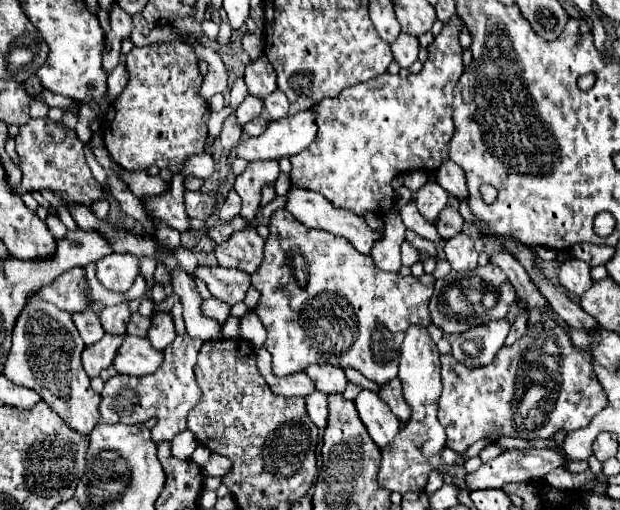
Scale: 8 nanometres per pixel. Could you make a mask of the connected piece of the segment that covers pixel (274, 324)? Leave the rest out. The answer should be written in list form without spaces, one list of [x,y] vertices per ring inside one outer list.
[[[287,210],[273,212],[263,262],[251,276],[253,286],[261,294],[255,312],[267,330],[267,340],[263,346],[273,356],[273,372],[277,376],[289,376],[303,372],[311,364],[335,362],[341,368],[359,370],[365,378],[377,384],[387,384],[397,376],[399,350],[407,328],[413,324],[425,326],[425,312],[427,326],[431,324],[427,306],[433,294],[435,278],[433,274],[423,274],[423,278],[405,278],[395,272],[383,272],[373,264],[371,256],[359,254],[345,238],[307,228]]]

